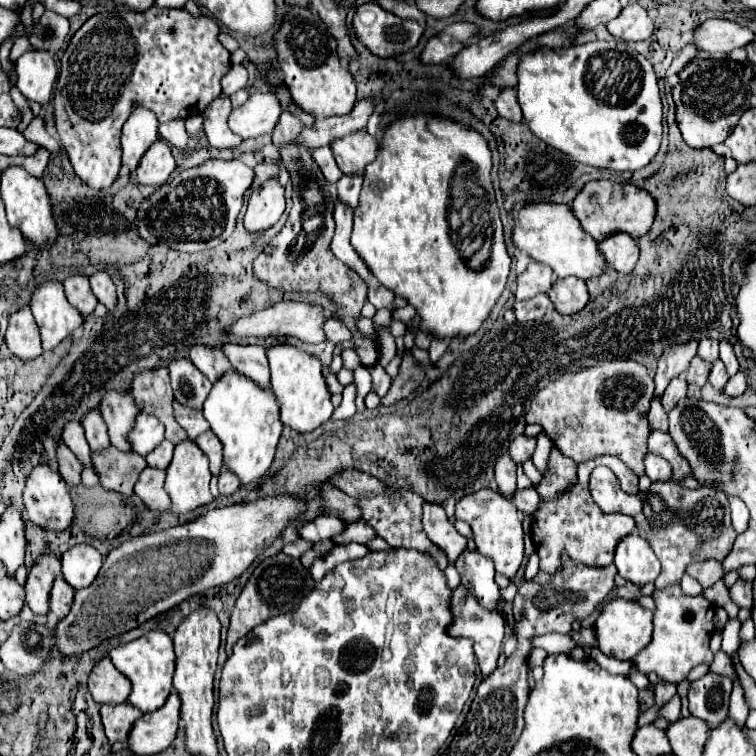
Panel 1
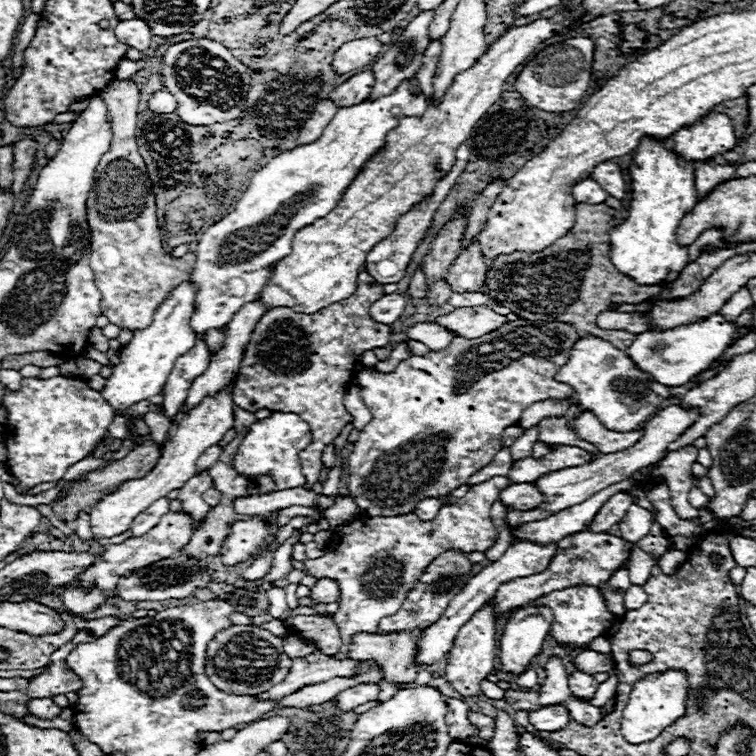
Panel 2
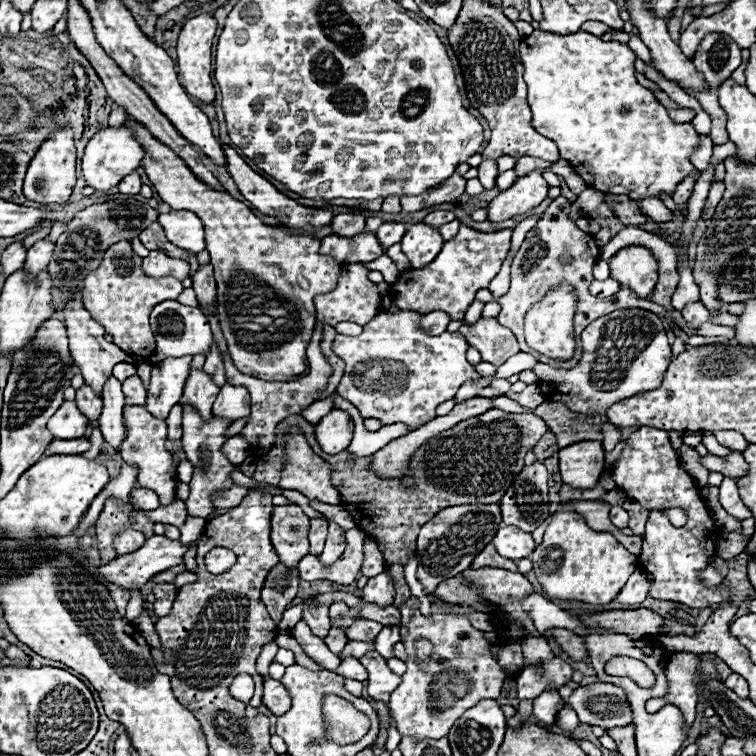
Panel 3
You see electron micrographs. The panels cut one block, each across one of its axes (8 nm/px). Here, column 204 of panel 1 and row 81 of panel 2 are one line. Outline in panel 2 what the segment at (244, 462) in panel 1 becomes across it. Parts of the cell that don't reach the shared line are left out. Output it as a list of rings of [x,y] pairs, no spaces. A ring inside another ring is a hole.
[[[416,76],[406,78],[400,82],[400,86],[396,90],[392,90],[392,94],[380,96],[376,100],[368,98],[360,104],[338,108],[338,112],[334,114],[334,118],[324,128],[324,132],[318,140],[304,144],[304,146],[296,146],[288,152],[282,152],[280,156],[272,158],[262,170],[258,170],[252,176],[250,186],[244,192],[244,196],[240,198],[238,206],[228,216],[224,216],[220,222],[212,224],[202,234],[202,238],[198,242],[196,266],[194,266],[194,272],[190,274],[190,282],[194,282],[198,286],[198,296],[196,296],[198,310],[192,318],[194,330],[198,330],[198,334],[202,334],[210,328],[224,326],[240,310],[240,306],[244,306],[246,302],[256,298],[256,294],[262,290],[264,282],[270,278],[270,264],[274,264],[280,258],[284,258],[286,254],[290,254],[290,250],[292,250],[290,242],[292,242],[294,234],[298,230],[302,230],[304,226],[312,224],[316,218],[322,218],[330,210],[334,210],[334,206],[340,202],[346,188],[358,176],[362,166],[378,150],[382,150],[386,146],[388,132],[398,126],[398,120],[392,116],[392,108],[400,108],[400,114],[406,118],[410,118],[410,116],[422,118],[428,104],[430,104],[430,100],[422,94]]]

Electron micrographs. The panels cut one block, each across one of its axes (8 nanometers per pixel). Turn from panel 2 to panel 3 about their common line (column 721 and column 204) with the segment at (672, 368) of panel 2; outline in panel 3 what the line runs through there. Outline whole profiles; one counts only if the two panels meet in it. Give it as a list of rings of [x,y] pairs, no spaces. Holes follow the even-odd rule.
[[[166,300],[160,302],[152,314],[150,314],[150,324],[152,324],[152,332],[156,336],[156,354],[154,354],[154,362],[160,362],[164,358],[180,358],[180,356],[194,356],[194,354],[208,354],[210,346],[212,346],[212,330],[208,324],[206,314],[202,314],[200,308],[190,308],[184,306],[176,300]]]

